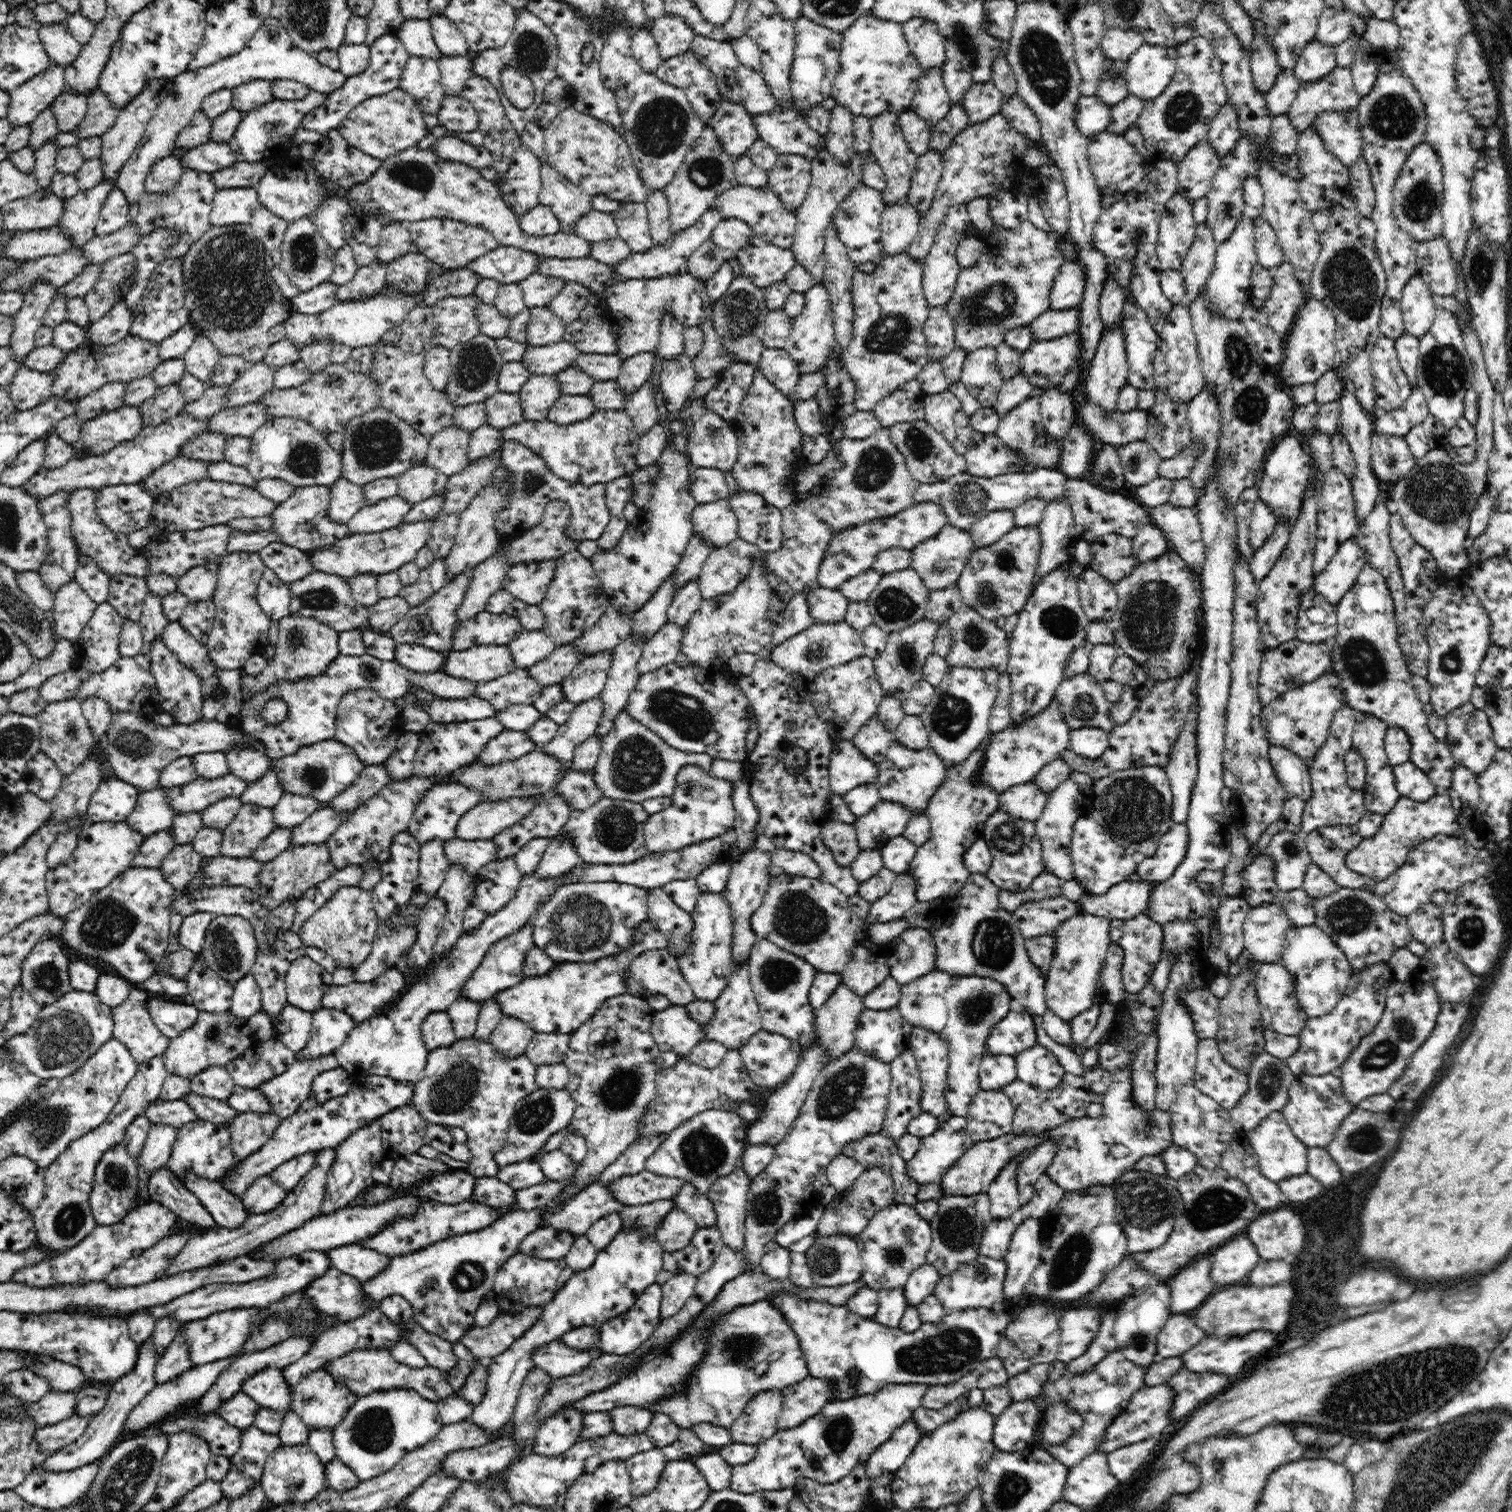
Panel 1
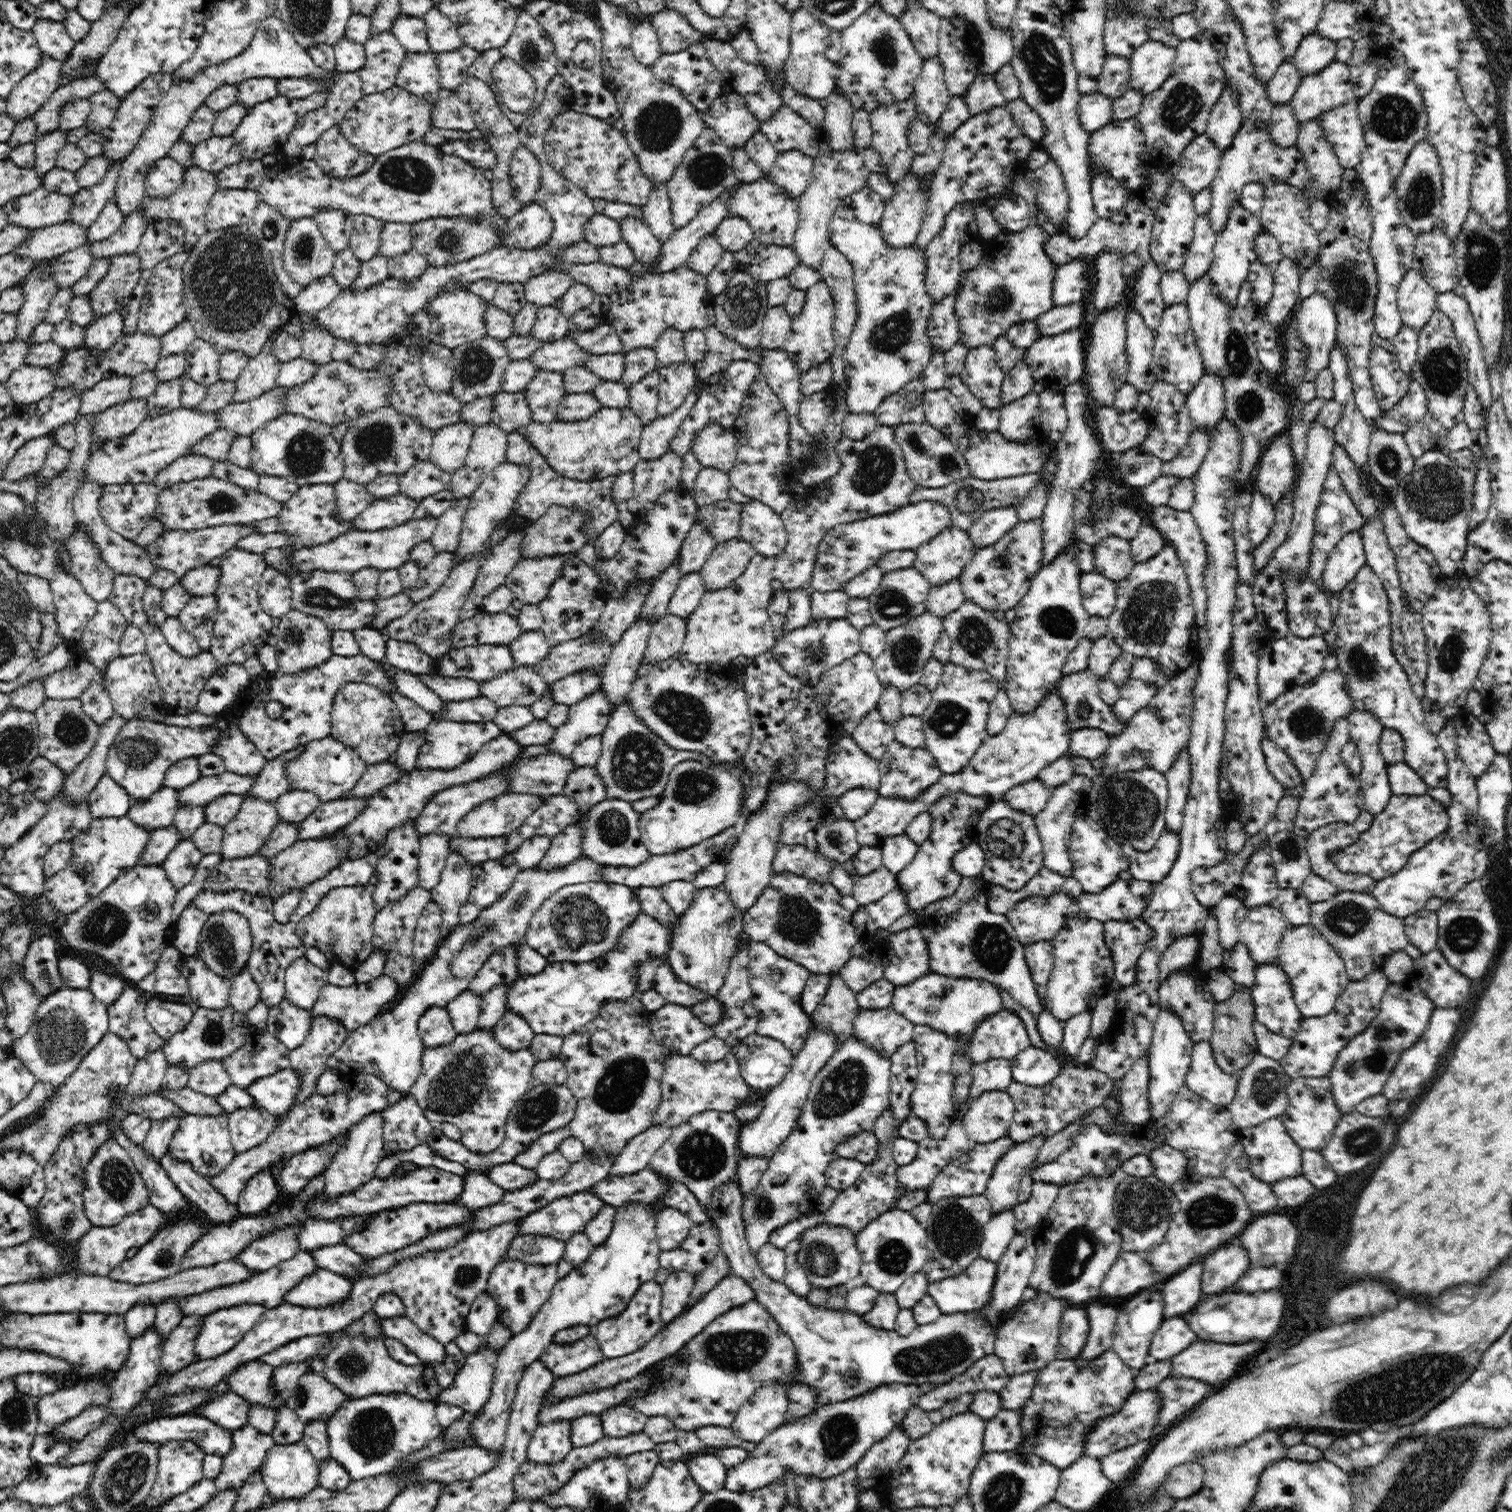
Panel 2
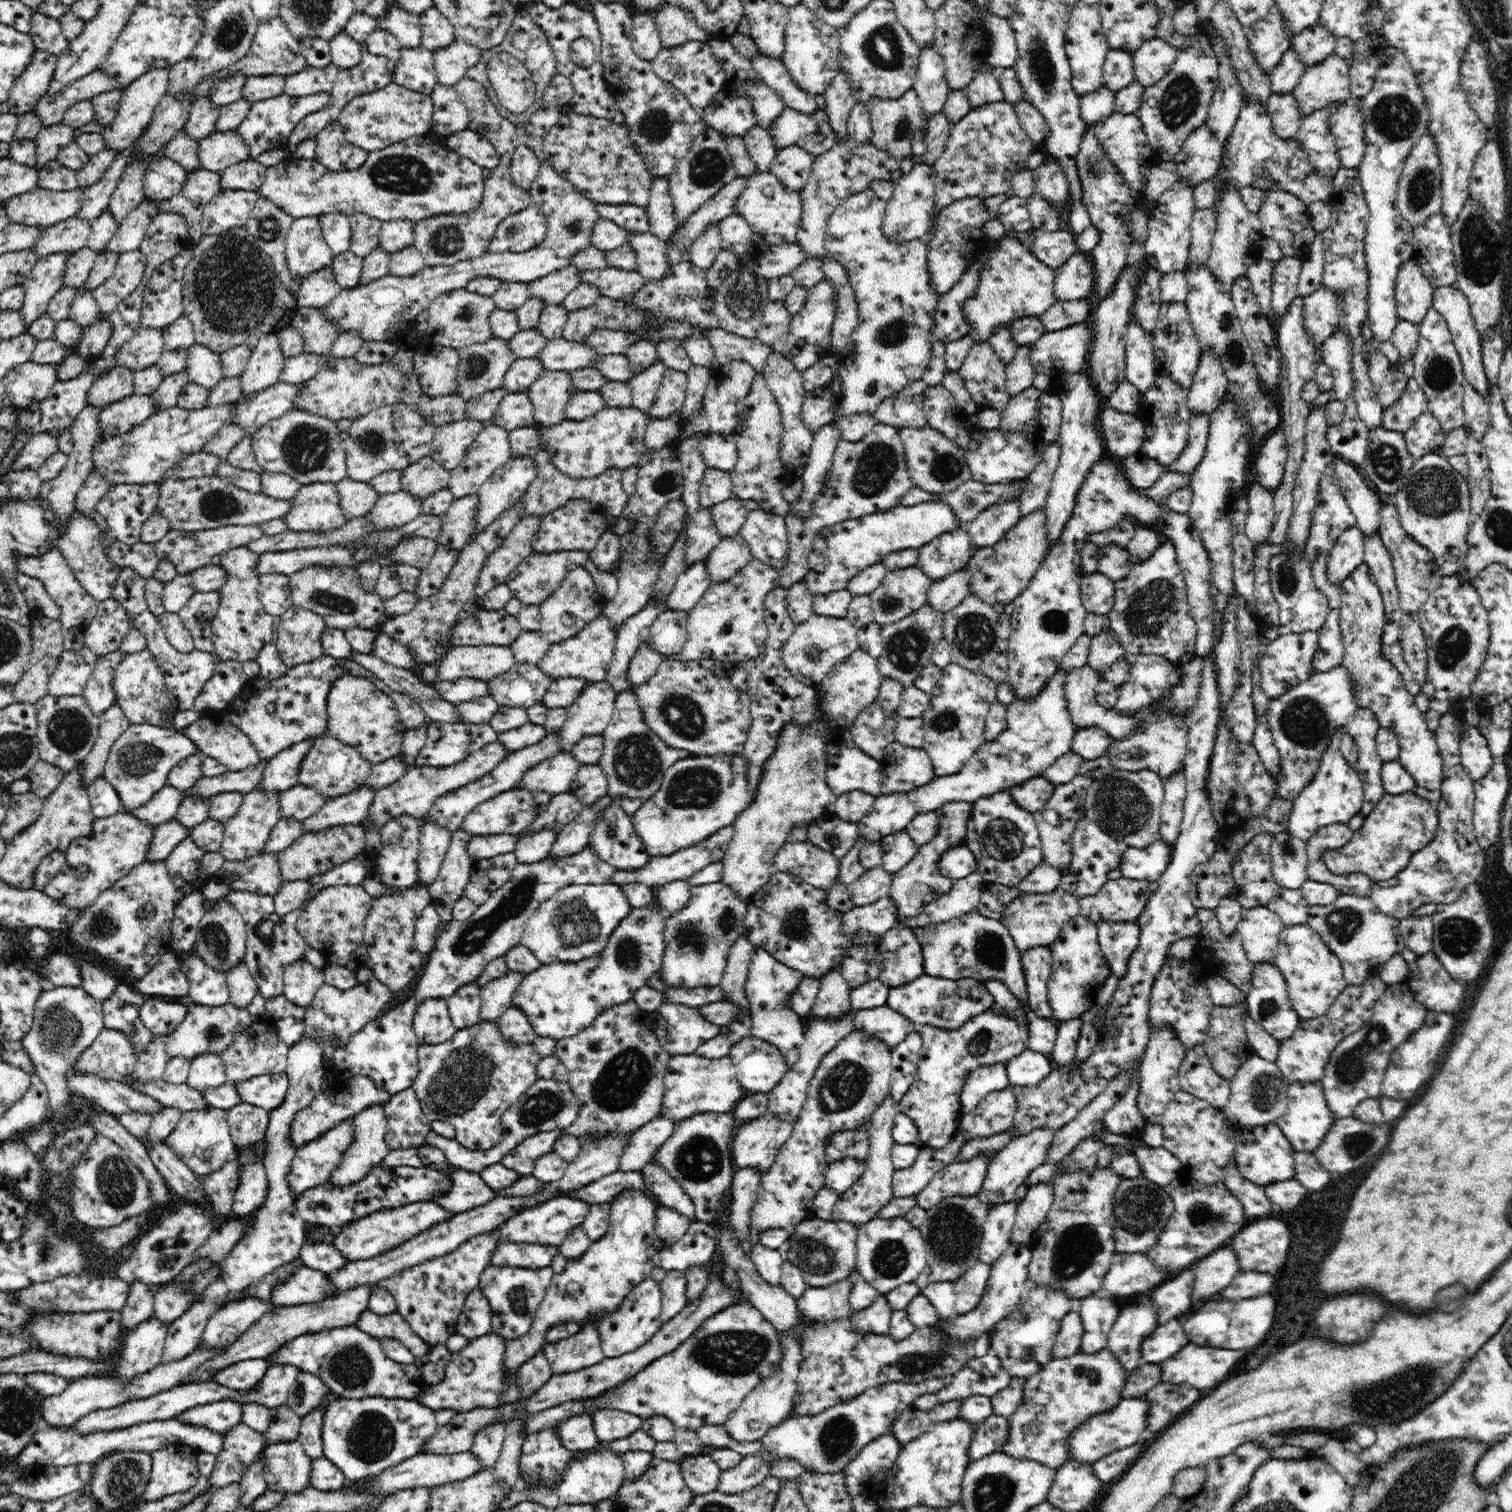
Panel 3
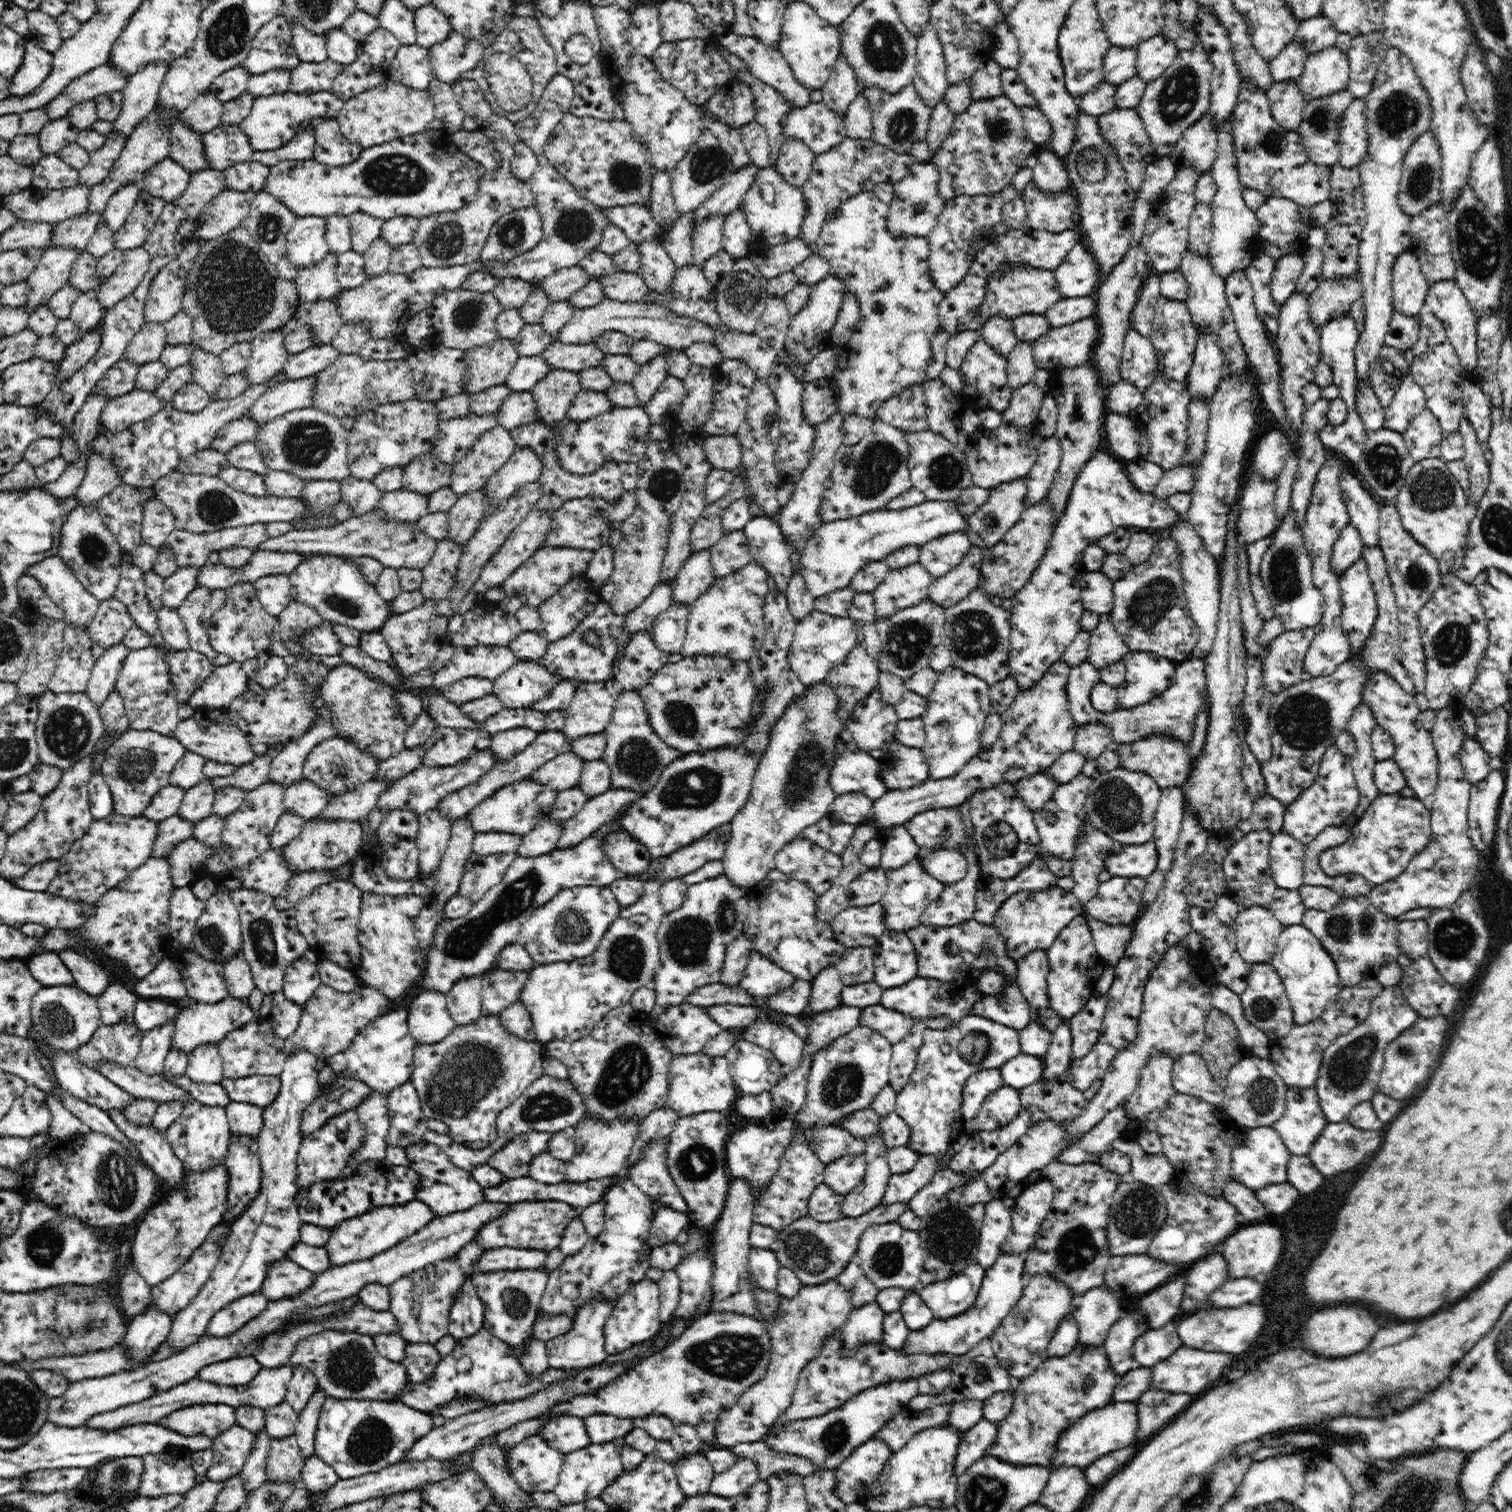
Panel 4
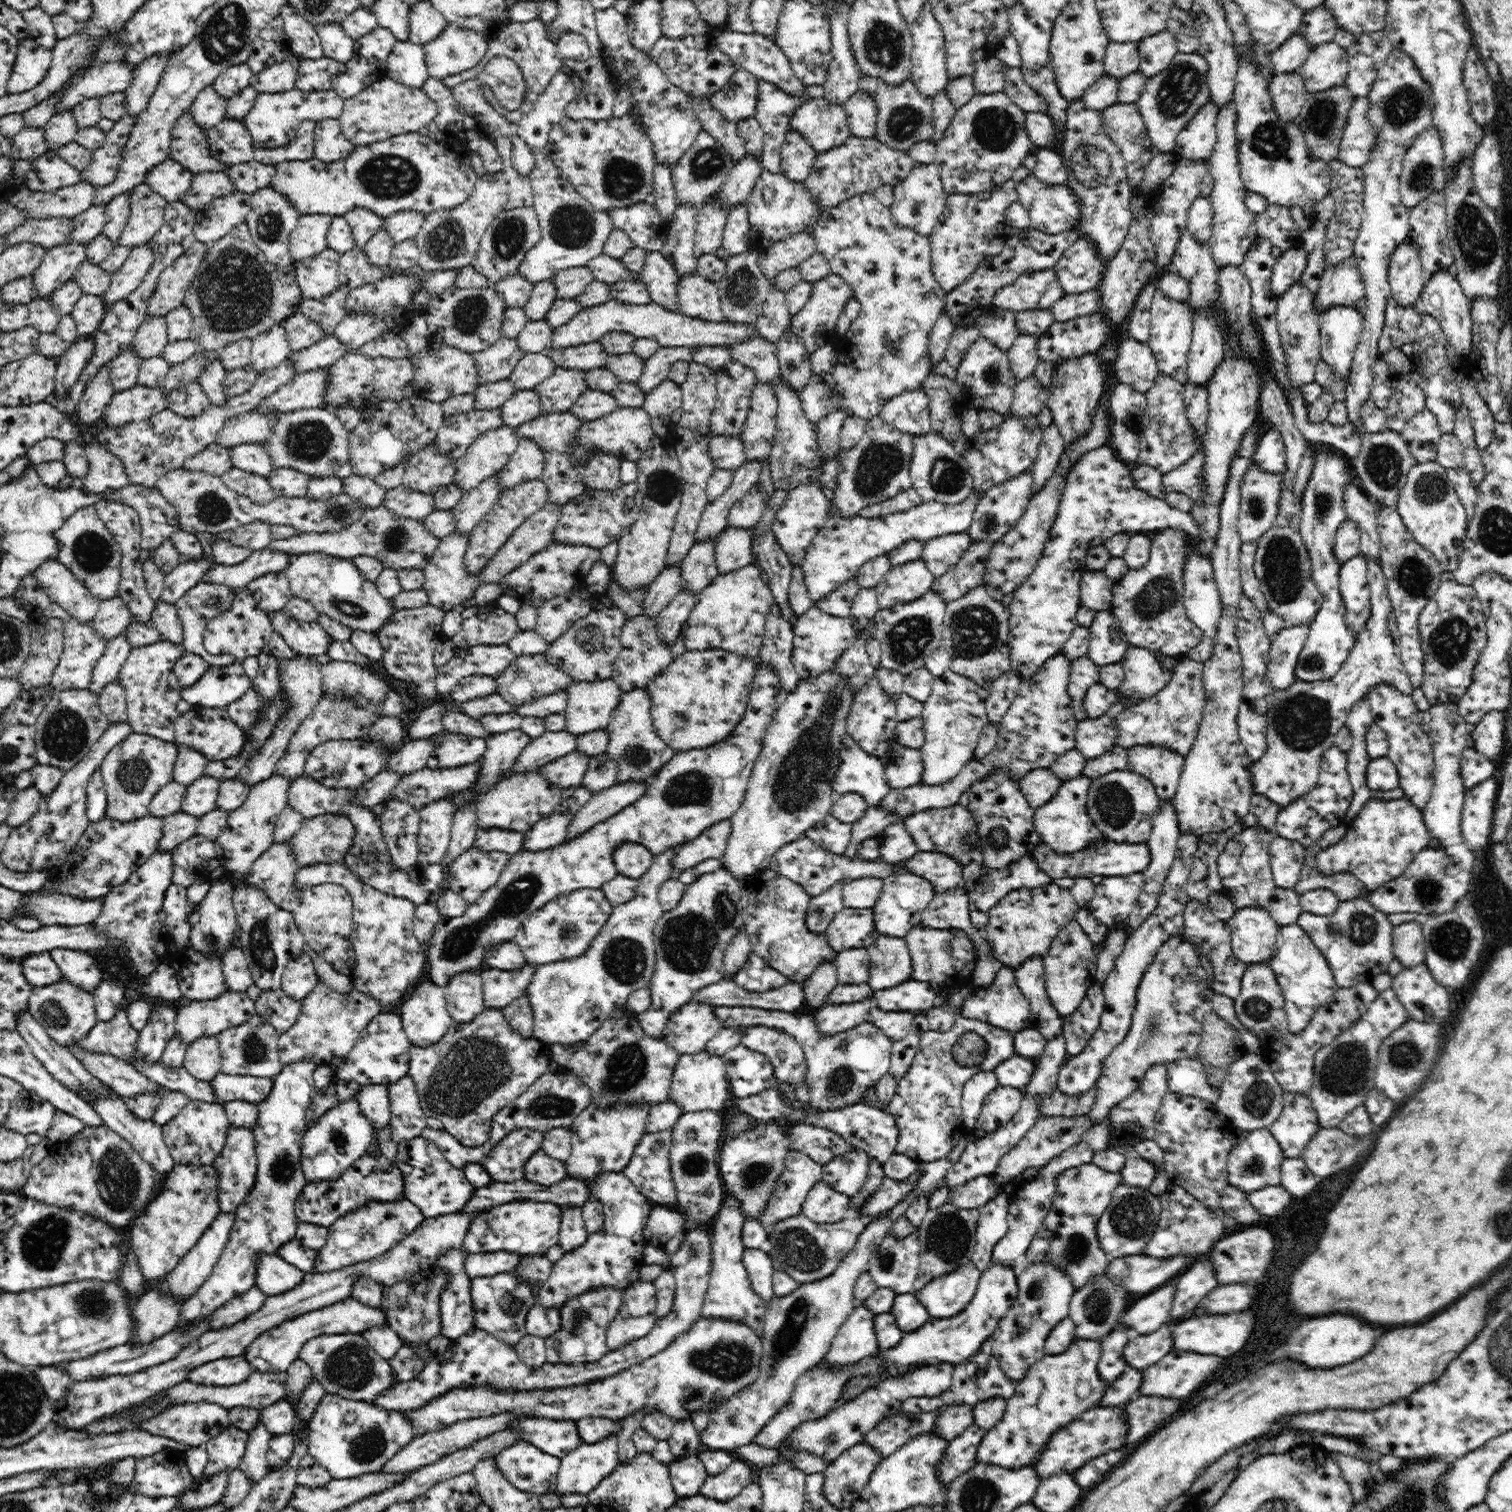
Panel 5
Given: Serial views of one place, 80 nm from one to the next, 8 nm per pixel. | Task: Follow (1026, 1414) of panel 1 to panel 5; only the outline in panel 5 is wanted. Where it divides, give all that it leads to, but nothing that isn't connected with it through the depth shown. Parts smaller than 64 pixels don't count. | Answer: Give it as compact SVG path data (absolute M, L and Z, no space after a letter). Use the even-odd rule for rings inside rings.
M972 1424L962 1434L948 1442L940 1462L936 1464L936 1479L946 1485L975 1464L974 1454L985 1432Z

